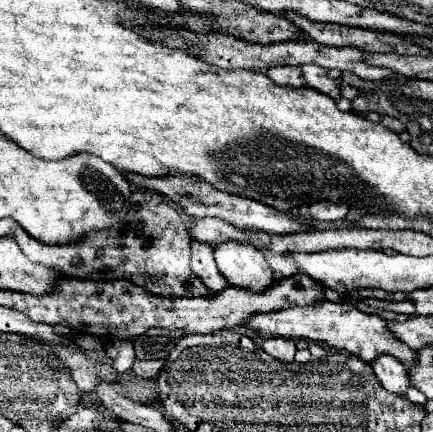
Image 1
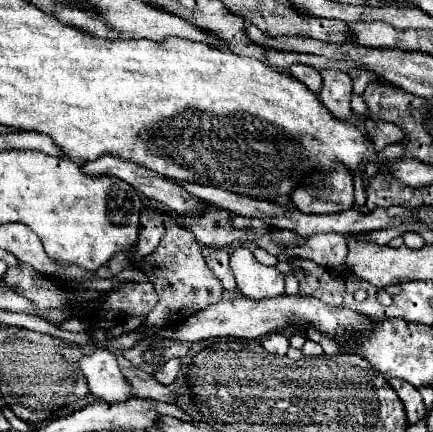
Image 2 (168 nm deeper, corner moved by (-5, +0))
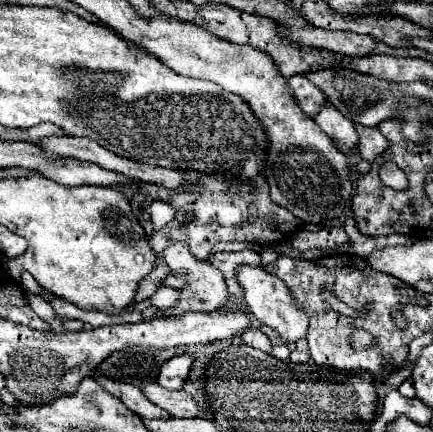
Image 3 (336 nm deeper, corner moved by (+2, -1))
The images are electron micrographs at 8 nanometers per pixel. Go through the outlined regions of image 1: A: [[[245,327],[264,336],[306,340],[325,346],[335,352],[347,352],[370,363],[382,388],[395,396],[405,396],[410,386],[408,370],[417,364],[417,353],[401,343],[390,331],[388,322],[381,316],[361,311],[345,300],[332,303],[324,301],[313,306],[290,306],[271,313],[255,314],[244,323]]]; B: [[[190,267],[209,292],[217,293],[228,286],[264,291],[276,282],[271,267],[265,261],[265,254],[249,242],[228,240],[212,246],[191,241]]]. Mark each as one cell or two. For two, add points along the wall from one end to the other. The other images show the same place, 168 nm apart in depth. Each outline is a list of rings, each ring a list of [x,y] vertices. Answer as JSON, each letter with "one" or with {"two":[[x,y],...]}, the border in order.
{"A":{"two":[[369,362],[378,355],[390,354],[395,356],[407,370]]},"B":{"two":[[213,246],[212,253],[215,265],[229,285]]}}

